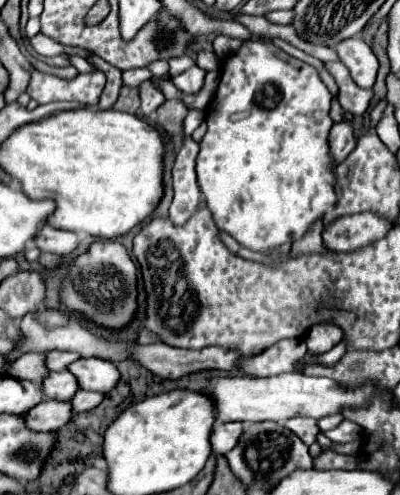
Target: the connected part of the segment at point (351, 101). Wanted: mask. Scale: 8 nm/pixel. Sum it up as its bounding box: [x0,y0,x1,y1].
[324,61,374,115]

